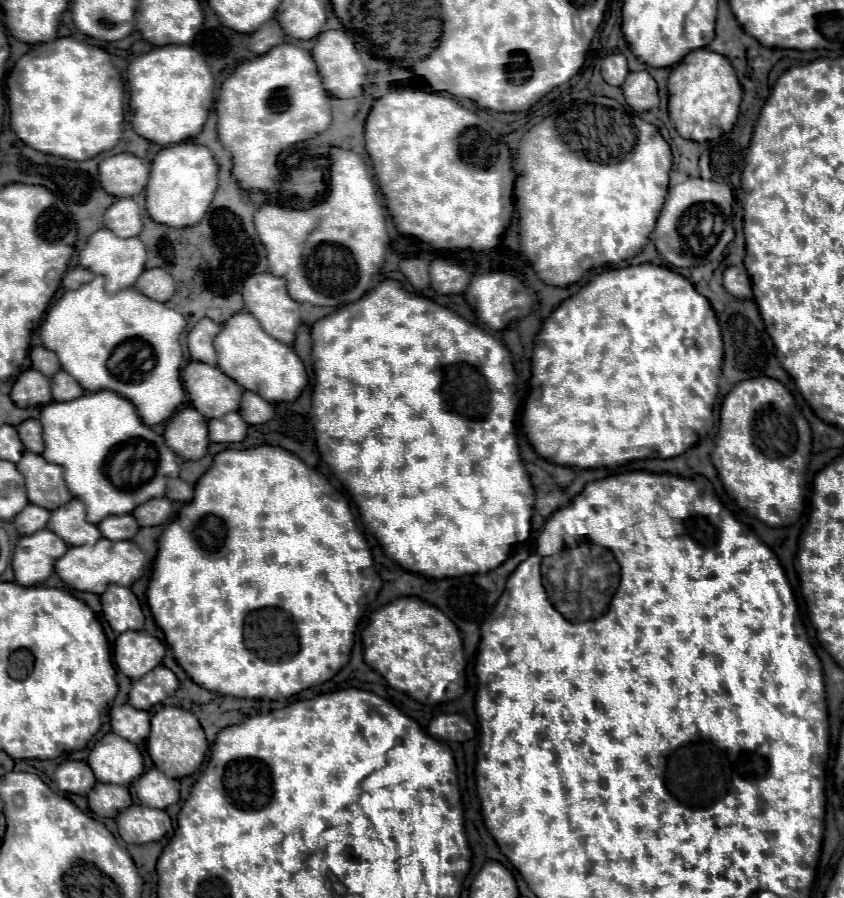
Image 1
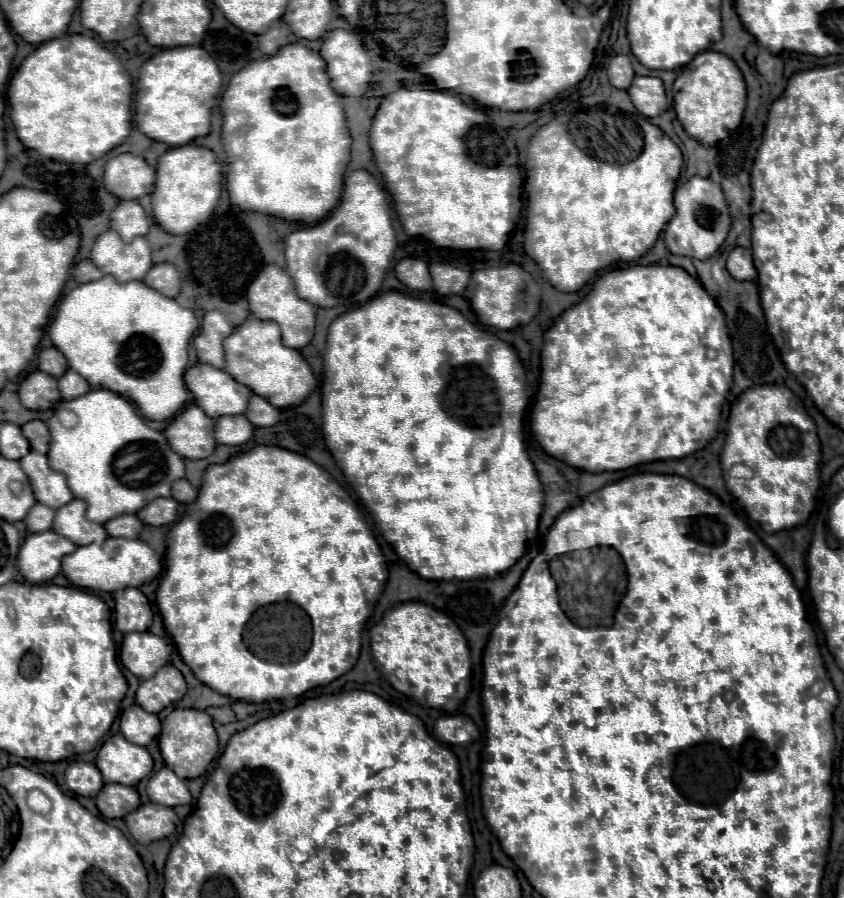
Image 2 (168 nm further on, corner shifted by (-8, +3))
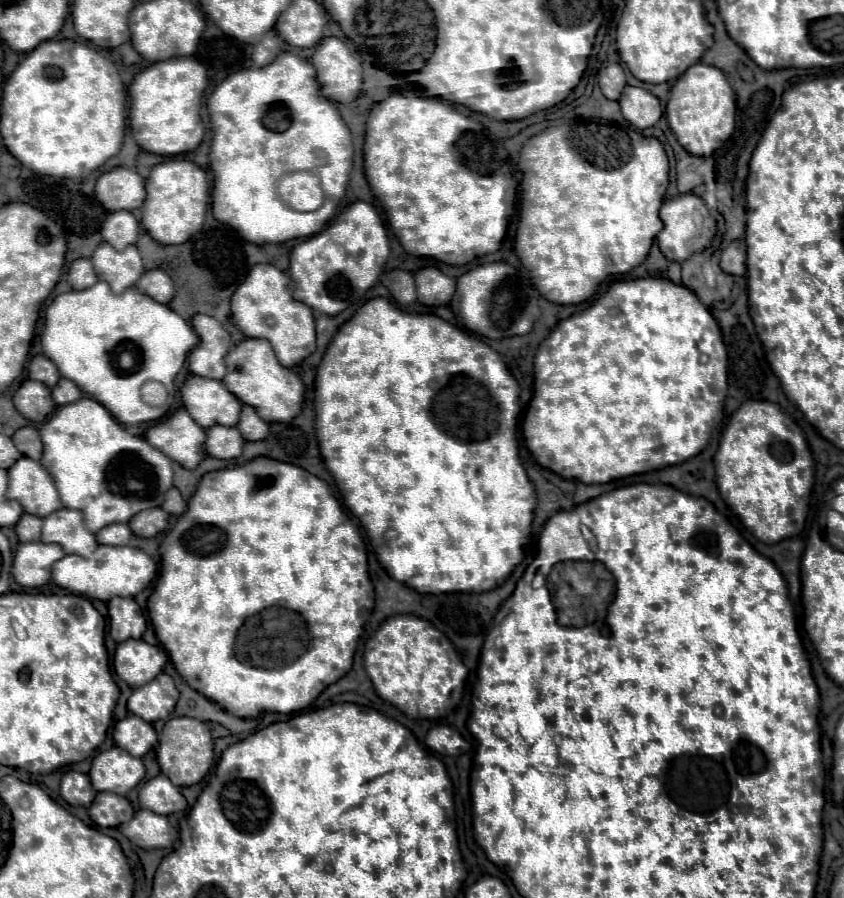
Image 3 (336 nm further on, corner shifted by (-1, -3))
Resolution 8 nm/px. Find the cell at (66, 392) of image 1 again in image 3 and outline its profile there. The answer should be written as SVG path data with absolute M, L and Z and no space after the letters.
M61 378L57 382L57 386L53 388L53 400L57 406L63 406L63 404L71 404L73 400L79 400L83 394L81 390L71 382L71 380L65 380Z

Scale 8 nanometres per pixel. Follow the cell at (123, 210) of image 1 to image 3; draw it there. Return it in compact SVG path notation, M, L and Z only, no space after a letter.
M111 212L105 218L105 224L101 226L101 236L107 244L111 244L115 250L125 250L125 246L131 246L137 242L139 224L131 212Z

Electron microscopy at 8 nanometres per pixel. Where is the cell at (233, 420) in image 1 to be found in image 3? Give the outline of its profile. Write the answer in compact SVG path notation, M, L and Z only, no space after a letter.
M213 426L207 428L207 440L205 440L205 448L207 454L213 458L221 458L221 460L231 460L241 456L241 448L243 448L245 440L241 440L241 434L237 432L237 428L225 428L225 426Z

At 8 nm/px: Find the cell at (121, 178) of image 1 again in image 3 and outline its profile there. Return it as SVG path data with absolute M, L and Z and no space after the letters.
M115 168L97 180L95 198L109 212L135 210L145 200L145 182L131 168Z

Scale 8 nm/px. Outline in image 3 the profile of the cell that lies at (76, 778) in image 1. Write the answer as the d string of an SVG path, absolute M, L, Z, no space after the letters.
M69 770L63 778L61 778L61 798L69 804L69 806L85 806L89 808L89 804L95 798L95 790L89 782L87 774Z

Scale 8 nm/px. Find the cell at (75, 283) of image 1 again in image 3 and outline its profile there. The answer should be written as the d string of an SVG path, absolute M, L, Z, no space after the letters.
M77 258L67 272L67 282L75 288L75 290L85 290L89 286L93 286L97 282L97 274L93 270L93 264L89 262L89 258Z

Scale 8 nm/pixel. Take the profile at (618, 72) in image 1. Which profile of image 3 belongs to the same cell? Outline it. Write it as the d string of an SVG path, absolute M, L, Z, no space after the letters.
M611 64L599 72L599 88L609 100L619 100L625 88L625 72L619 64Z

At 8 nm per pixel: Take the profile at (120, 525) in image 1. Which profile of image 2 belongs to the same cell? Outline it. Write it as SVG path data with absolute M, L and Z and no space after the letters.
M126 514L126 516L116 516L104 524L106 532L116 538L138 538L144 524L136 514Z

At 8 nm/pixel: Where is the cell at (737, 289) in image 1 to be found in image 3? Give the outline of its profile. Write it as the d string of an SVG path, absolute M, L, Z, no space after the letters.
M745 240L729 242L721 252L721 268L727 274L745 274Z

